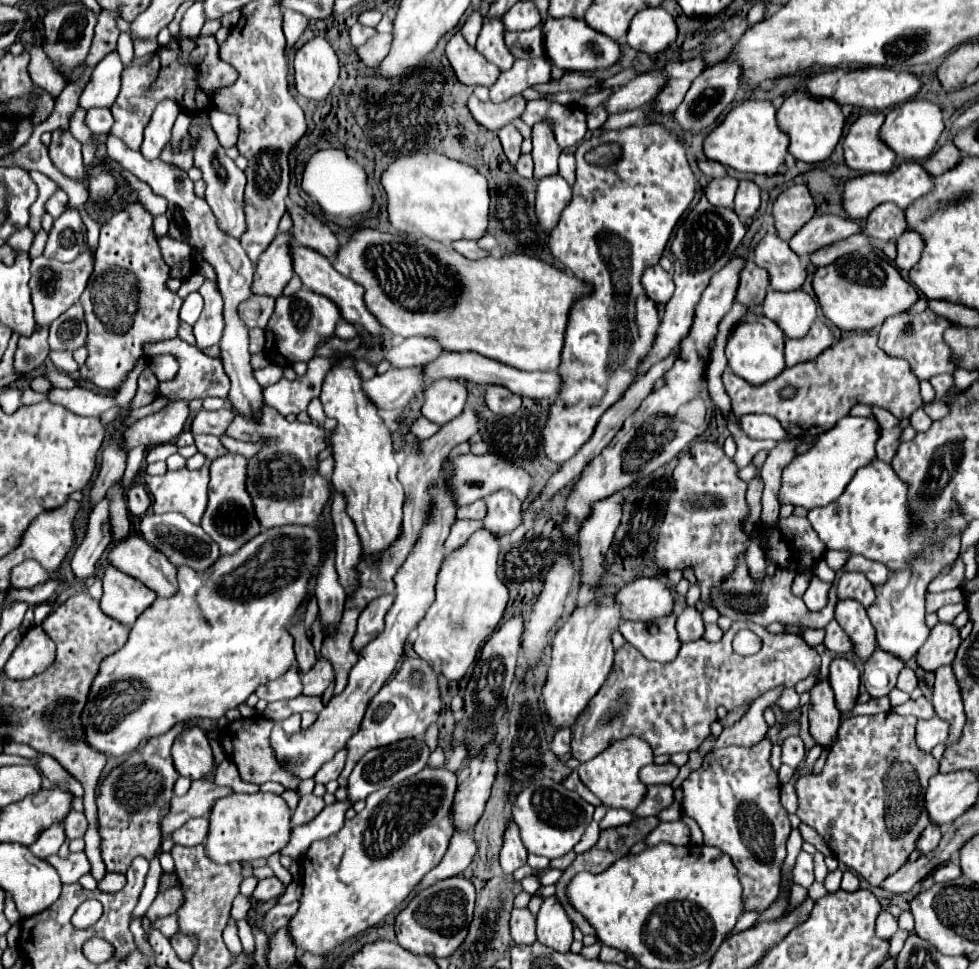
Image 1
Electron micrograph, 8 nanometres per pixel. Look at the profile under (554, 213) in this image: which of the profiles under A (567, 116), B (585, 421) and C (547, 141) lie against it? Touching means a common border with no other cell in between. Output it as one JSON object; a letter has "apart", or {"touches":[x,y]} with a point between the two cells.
{"A":"apart","B":{"touches":[563,210]},"C":{"touches":[547,177]}}

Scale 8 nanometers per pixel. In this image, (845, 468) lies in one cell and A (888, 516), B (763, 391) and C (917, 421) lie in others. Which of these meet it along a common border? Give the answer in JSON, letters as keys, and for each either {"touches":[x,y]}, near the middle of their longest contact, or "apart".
{"A":{"touches":[845,488]},"B":{"touches":[833,426]},"C":"apart"}

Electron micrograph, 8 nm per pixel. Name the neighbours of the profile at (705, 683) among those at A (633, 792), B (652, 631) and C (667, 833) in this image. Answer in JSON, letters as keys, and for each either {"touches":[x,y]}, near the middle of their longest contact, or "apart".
{"A":{"touches":[622,739]},"B":{"touches":[653,659]},"C":"apart"}

